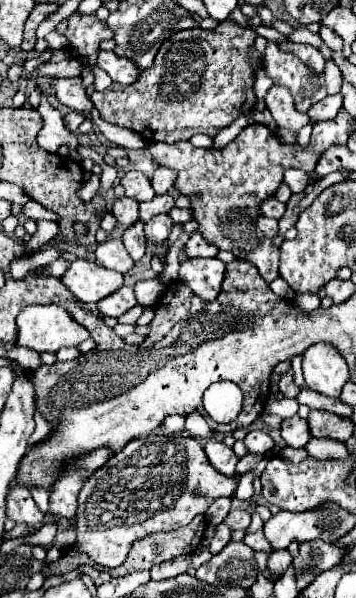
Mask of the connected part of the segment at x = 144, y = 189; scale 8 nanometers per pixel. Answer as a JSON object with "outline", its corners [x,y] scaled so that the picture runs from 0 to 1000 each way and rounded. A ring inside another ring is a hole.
{"outline":[[[357,288],[340,298],[340,308],[351,314],[351,324],[362,331],[379,331],[385,338],[407,338],[407,334],[424,334],[435,328],[419,298],[407,291],[396,291],[396,288]]]}

